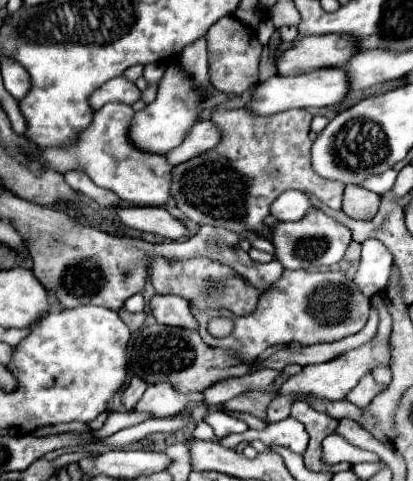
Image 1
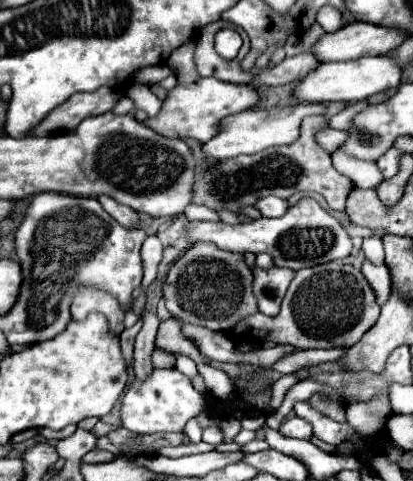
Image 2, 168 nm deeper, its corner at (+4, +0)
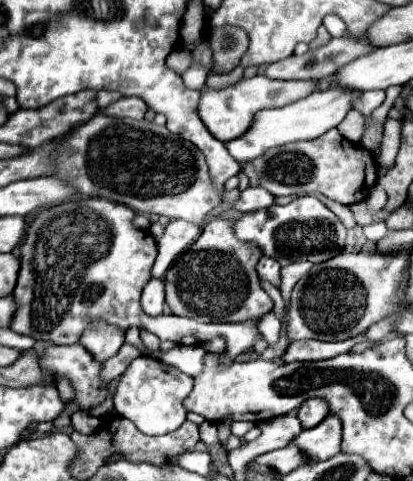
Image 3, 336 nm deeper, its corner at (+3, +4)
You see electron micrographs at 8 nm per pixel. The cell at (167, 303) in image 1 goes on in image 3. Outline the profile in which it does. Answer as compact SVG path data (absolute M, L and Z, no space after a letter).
M358 335L354 339L346 339L340 343L324 343L324 341L290 341L282 355L282 363L296 363L296 361L320 361L332 359L340 353L346 353L354 343L362 341L364 337Z

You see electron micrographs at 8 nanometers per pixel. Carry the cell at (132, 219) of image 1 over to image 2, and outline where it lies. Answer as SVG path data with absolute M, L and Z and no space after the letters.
M303 197L297 205L289 207L289 211L283 217L277 219L259 217L255 221L239 223L239 225L227 225L223 221L189 223L185 229L191 243L211 241L227 251L253 253L253 255L269 253L277 267L289 267L295 271L303 267L329 263L335 259L345 259L351 253L351 237L347 235L347 231L341 227L341 223L335 217L323 211L321 205L311 197Z

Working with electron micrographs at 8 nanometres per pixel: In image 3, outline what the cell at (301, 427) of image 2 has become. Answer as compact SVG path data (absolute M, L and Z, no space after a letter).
M306 399L298 409L298 419L302 423L302 429L312 429L318 423L322 423L328 415L328 405L324 399Z

